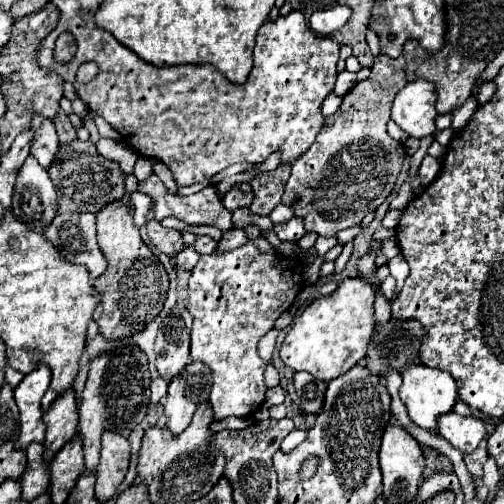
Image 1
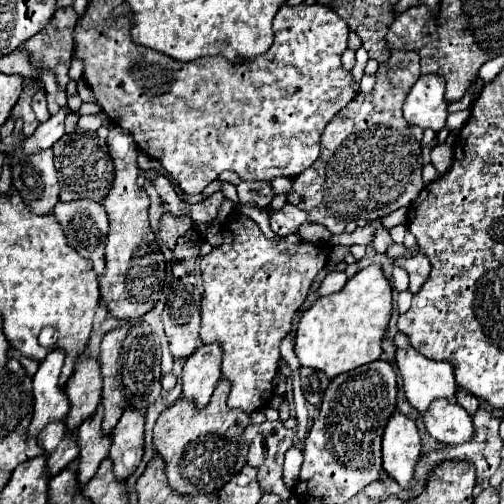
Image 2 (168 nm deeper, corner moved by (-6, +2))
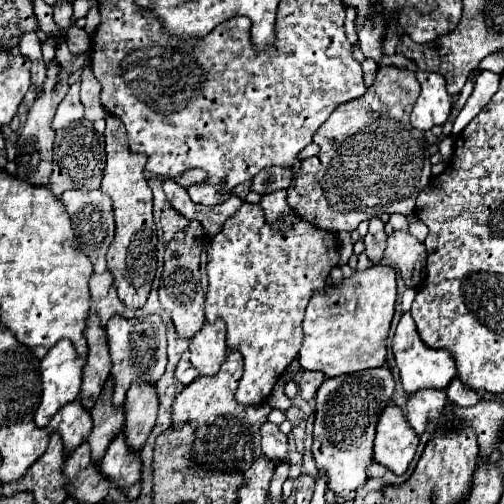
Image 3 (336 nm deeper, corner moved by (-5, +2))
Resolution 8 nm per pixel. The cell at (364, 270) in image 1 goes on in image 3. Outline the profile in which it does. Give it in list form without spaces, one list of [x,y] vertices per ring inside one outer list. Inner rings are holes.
[[[373,217],[369,221],[369,233],[363,237],[365,241],[365,253],[373,263],[379,263],[383,259],[383,251],[387,245],[387,235],[383,231],[383,221],[379,217]]]

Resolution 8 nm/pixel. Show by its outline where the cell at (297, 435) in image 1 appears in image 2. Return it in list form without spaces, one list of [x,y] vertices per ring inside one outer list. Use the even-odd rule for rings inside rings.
[[[292,445],[286,451],[286,459],[284,459],[284,483],[286,487],[292,491],[298,473],[300,473],[300,465],[302,465],[302,449],[298,445]]]

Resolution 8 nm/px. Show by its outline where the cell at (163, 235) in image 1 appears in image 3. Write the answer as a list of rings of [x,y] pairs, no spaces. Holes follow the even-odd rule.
[[[169,203],[163,207],[161,227],[163,227],[163,241],[165,243],[169,243],[177,231],[187,229],[187,225],[189,225],[189,219],[181,217],[181,213],[177,213]]]

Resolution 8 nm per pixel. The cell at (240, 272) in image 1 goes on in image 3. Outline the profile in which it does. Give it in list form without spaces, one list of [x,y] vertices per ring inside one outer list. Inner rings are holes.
[[[243,203],[243,207],[227,219],[223,229],[211,239],[207,249],[207,273],[209,273],[209,289],[205,301],[205,317],[207,321],[223,319],[227,325],[227,347],[239,349],[245,361],[245,373],[239,381],[237,401],[247,405],[265,403],[279,375],[289,367],[289,363],[297,357],[303,343],[303,313],[313,295],[313,291],[325,287],[325,279],[333,265],[339,265],[339,243],[335,233],[325,233],[317,229],[317,225],[309,225],[309,221],[301,221],[297,213],[287,213],[283,223],[289,225],[287,231],[277,229],[277,225],[267,225],[263,217],[261,205]]]

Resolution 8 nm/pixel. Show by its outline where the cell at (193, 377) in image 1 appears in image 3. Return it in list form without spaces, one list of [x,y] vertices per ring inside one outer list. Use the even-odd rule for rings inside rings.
[[[205,323],[203,329],[191,339],[191,363],[199,375],[215,375],[227,355],[225,323]]]

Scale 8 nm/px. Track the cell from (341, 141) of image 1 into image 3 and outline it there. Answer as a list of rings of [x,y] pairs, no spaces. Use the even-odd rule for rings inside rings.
[[[395,65],[379,67],[375,83],[359,99],[339,105],[329,119],[313,135],[313,143],[321,147],[315,157],[309,157],[297,169],[289,189],[287,201],[291,209],[305,221],[325,229],[325,231],[353,231],[361,221],[379,217],[383,213],[411,215],[415,209],[415,199],[425,189],[431,177],[431,161],[427,151],[427,141],[421,131],[411,127],[409,115],[417,101],[419,83],[411,71],[399,69]]]

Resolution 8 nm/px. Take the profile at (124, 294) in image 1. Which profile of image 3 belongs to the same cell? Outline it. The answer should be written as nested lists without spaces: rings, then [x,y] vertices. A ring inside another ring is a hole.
[[[109,115],[107,117],[107,129],[105,129],[105,143],[107,143],[107,167],[101,181],[101,191],[109,193],[113,199],[115,209],[115,239],[107,253],[109,271],[115,277],[115,287],[119,293],[119,299],[129,309],[139,309],[145,305],[151,281],[157,271],[157,229],[153,223],[153,193],[147,185],[147,179],[143,175],[147,157],[145,153],[133,153],[127,145],[127,131],[121,119]]]

